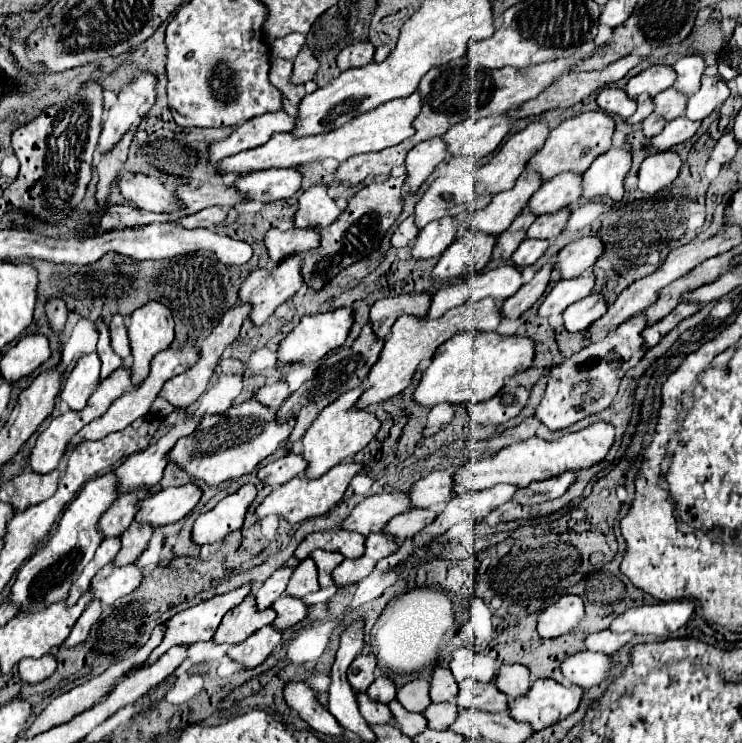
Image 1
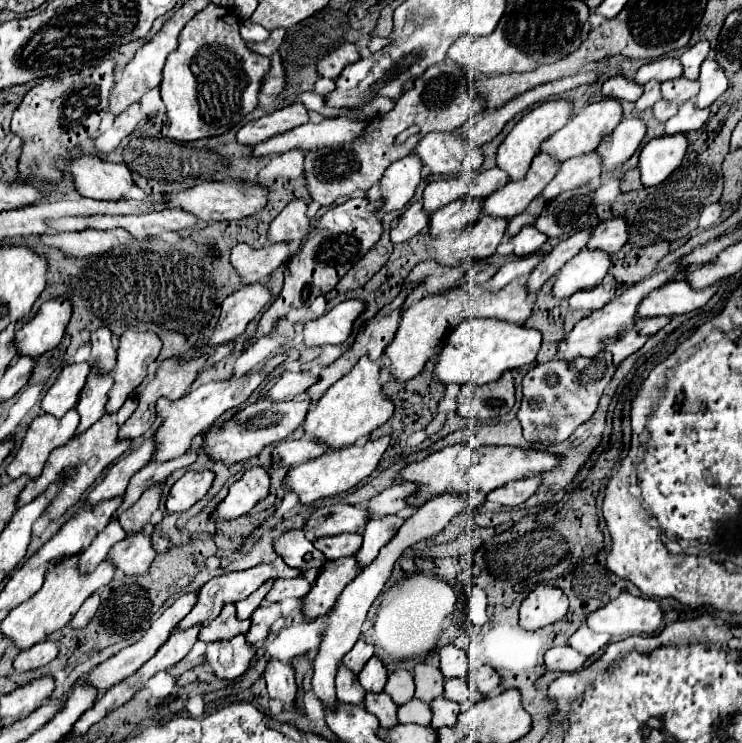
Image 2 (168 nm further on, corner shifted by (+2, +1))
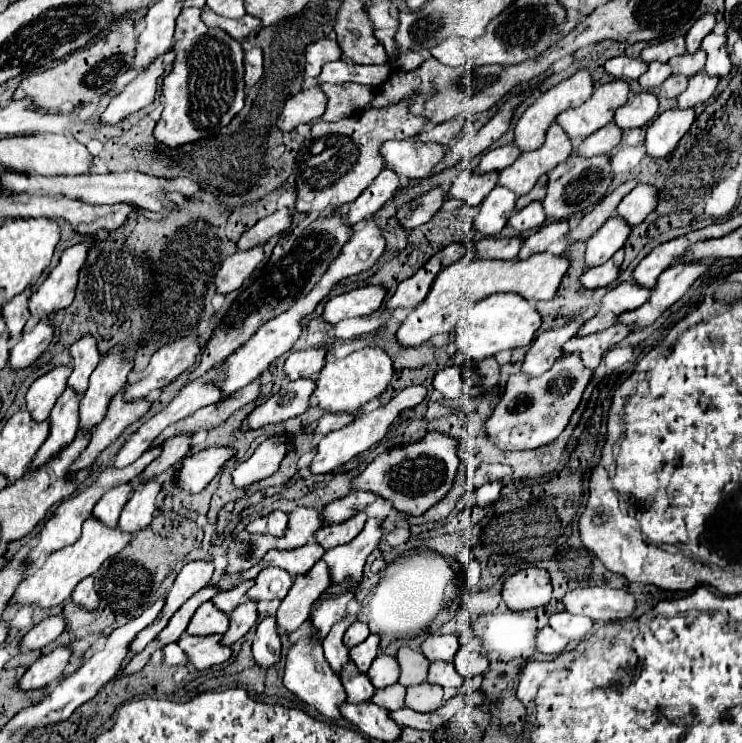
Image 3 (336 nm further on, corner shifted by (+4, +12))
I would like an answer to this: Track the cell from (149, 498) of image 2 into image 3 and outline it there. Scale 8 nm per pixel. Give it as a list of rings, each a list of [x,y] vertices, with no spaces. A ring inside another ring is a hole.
[[[188,436],[170,438],[168,442],[164,442],[160,456],[156,460],[152,460],[150,466],[146,466],[146,470],[142,472],[142,478],[138,478],[138,482],[132,482],[132,484],[136,486],[136,484],[142,484],[142,480],[158,478],[166,468],[170,468],[176,462],[180,462],[186,456],[188,450],[190,450],[190,438]]]

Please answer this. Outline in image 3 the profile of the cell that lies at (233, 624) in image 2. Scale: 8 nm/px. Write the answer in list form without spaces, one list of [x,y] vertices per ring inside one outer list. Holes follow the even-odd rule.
[[[204,602],[190,620],[188,634],[194,636],[208,636],[208,634],[224,634],[230,626],[230,616],[218,610],[212,602]]]

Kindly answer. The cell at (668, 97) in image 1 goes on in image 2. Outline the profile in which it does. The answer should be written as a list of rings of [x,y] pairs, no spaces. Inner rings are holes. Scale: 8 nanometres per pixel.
[[[684,75],[678,79],[670,79],[662,83],[662,97],[668,101],[674,101],[678,105],[682,105],[684,101],[696,97],[700,91],[700,81],[690,81]]]

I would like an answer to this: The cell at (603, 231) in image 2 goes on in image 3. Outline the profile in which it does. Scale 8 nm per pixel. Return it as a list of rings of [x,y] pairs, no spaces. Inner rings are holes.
[[[640,184],[622,198],[622,202],[616,208],[616,216],[626,220],[630,226],[636,226],[656,208],[656,198],[658,192],[654,190],[654,186]]]

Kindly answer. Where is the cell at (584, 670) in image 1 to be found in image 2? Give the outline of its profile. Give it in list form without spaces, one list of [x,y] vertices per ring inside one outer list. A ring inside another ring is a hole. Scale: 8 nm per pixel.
[[[562,645],[562,647],[550,647],[544,653],[544,663],[548,671],[562,671],[562,673],[574,673],[582,669],[586,657],[580,655],[578,651],[572,651],[572,647]]]

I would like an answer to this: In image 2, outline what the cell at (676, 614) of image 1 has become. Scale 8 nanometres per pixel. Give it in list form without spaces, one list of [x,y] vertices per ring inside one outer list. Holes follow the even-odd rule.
[[[622,593],[604,607],[586,617],[586,625],[596,633],[610,637],[622,635],[650,635],[660,627],[662,609],[656,601]]]

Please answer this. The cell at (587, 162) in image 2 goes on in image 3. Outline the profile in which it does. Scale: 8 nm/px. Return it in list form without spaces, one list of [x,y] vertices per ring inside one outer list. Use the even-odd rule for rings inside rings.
[[[610,122],[606,124],[606,128],[594,132],[594,136],[582,140],[582,144],[574,148],[574,154],[580,158],[610,154],[620,144],[620,138],[622,138],[622,130],[614,122]]]

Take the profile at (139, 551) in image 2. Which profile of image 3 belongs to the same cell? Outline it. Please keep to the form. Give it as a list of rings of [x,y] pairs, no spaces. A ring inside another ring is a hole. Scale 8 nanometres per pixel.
[[[158,480],[140,484],[138,488],[134,488],[132,498],[126,502],[126,506],[120,514],[118,528],[126,534],[136,536],[138,530],[144,530],[146,526],[150,526],[154,520],[158,494],[160,494],[160,482]]]

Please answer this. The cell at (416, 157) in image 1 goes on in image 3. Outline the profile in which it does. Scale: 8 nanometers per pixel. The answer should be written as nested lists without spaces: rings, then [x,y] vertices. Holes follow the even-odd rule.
[[[384,168],[380,176],[356,198],[354,208],[348,212],[348,224],[358,224],[376,214],[398,190],[400,176],[392,168]]]

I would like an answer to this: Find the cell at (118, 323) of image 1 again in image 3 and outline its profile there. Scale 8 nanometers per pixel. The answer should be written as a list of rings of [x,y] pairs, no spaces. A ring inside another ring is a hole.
[[[86,334],[70,348],[70,354],[72,354],[74,372],[68,378],[68,386],[74,388],[76,392],[84,392],[88,388],[90,374],[94,372],[94,368],[100,362],[98,344],[94,342],[94,338],[90,334]]]

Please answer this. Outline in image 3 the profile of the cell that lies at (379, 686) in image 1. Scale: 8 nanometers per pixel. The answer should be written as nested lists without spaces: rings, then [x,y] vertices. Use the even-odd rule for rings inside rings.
[[[370,634],[364,642],[360,642],[358,646],[350,648],[350,658],[352,662],[358,666],[360,672],[368,672],[370,670],[370,664],[374,662],[376,658],[376,650],[378,650],[378,644],[380,644],[380,638],[376,634]]]

